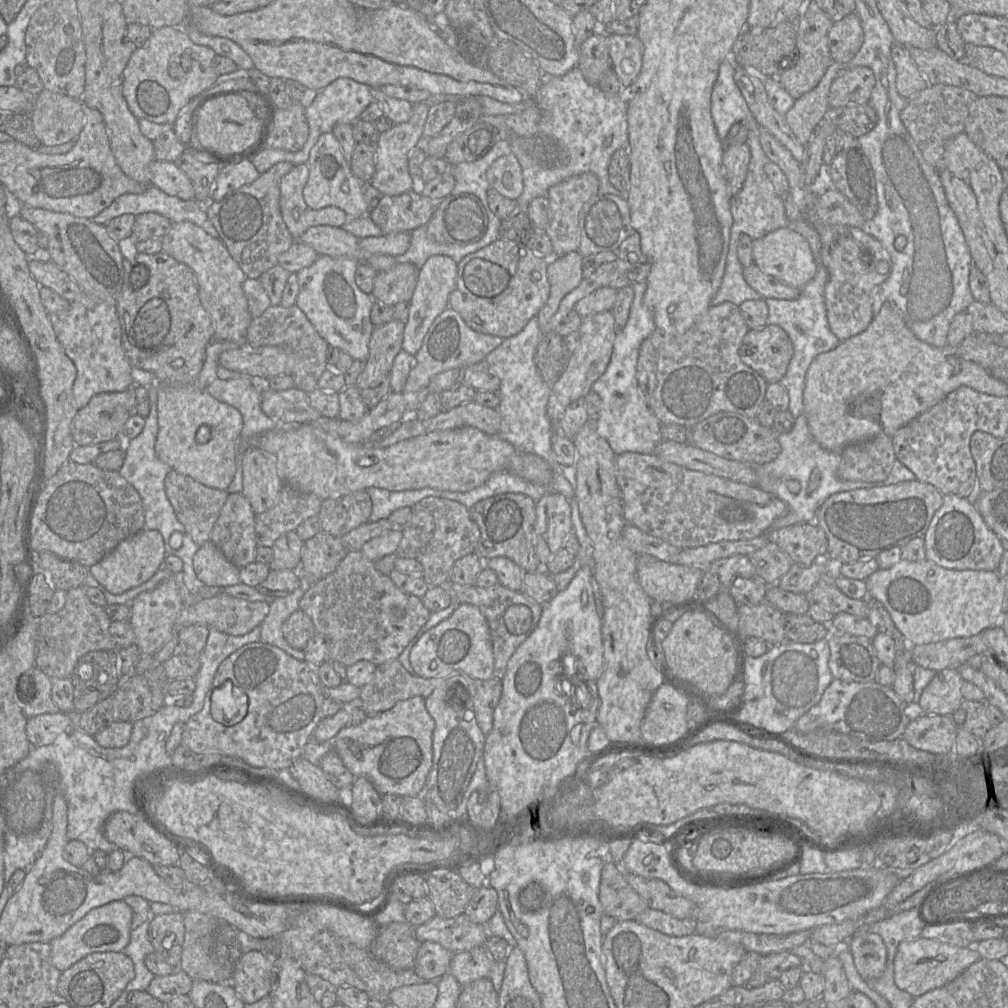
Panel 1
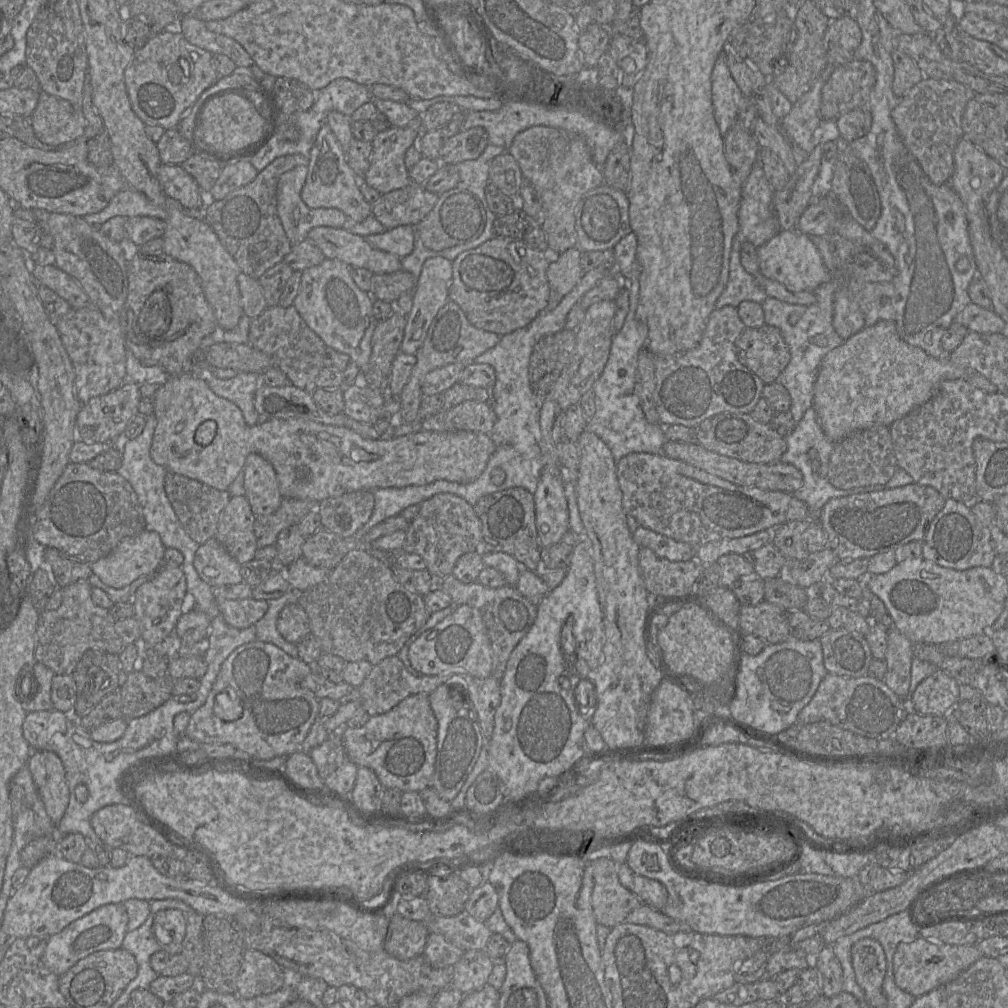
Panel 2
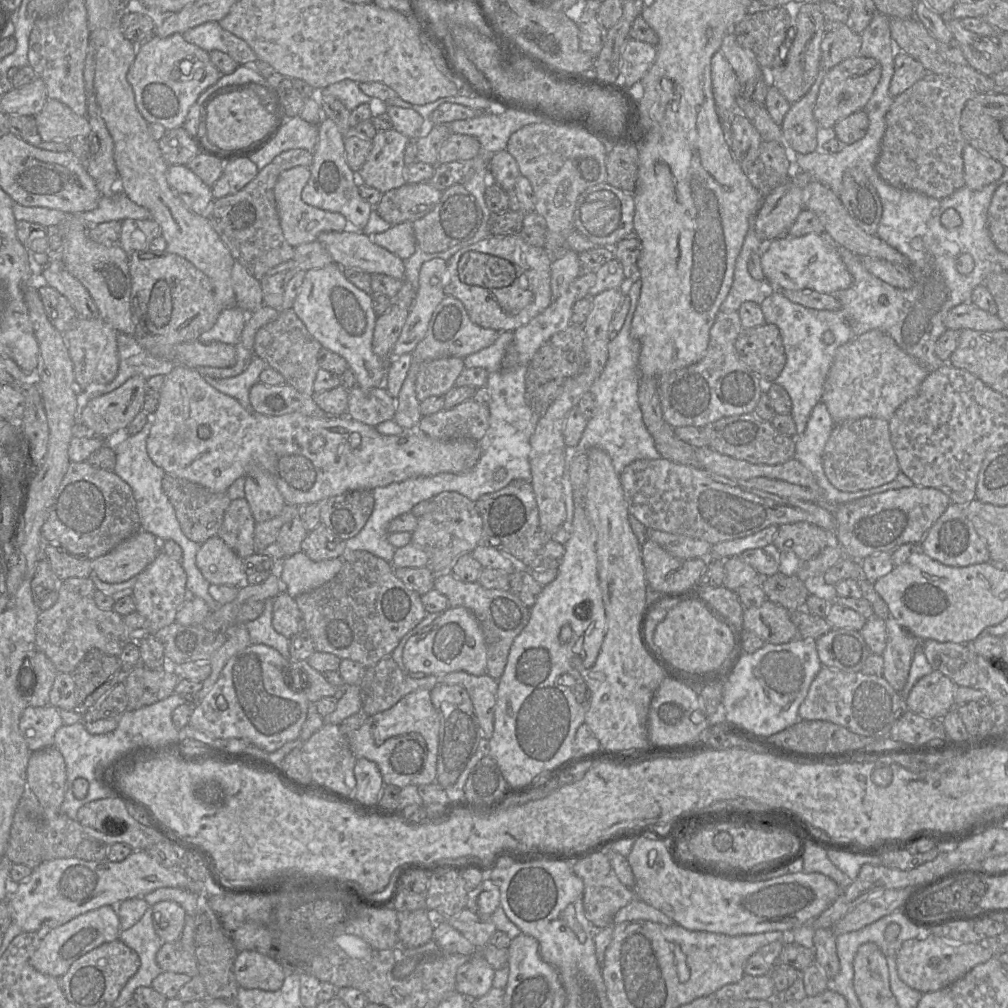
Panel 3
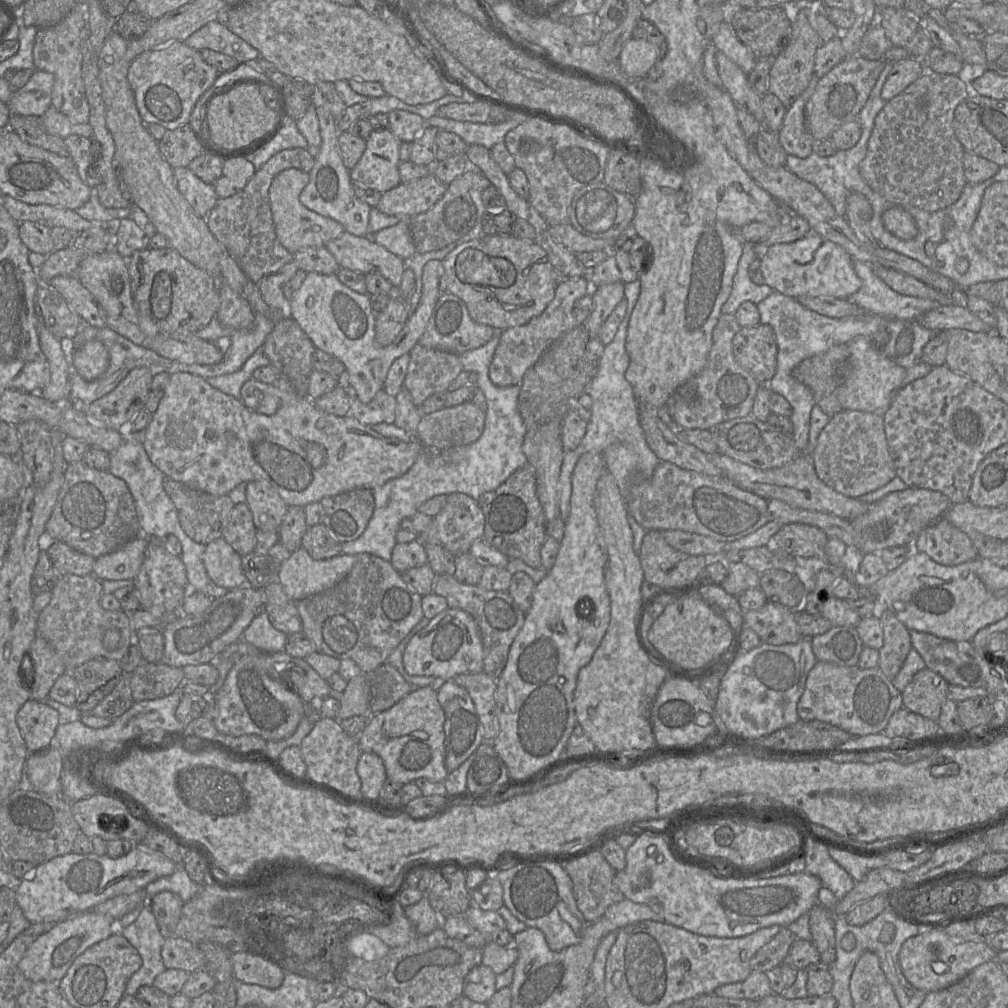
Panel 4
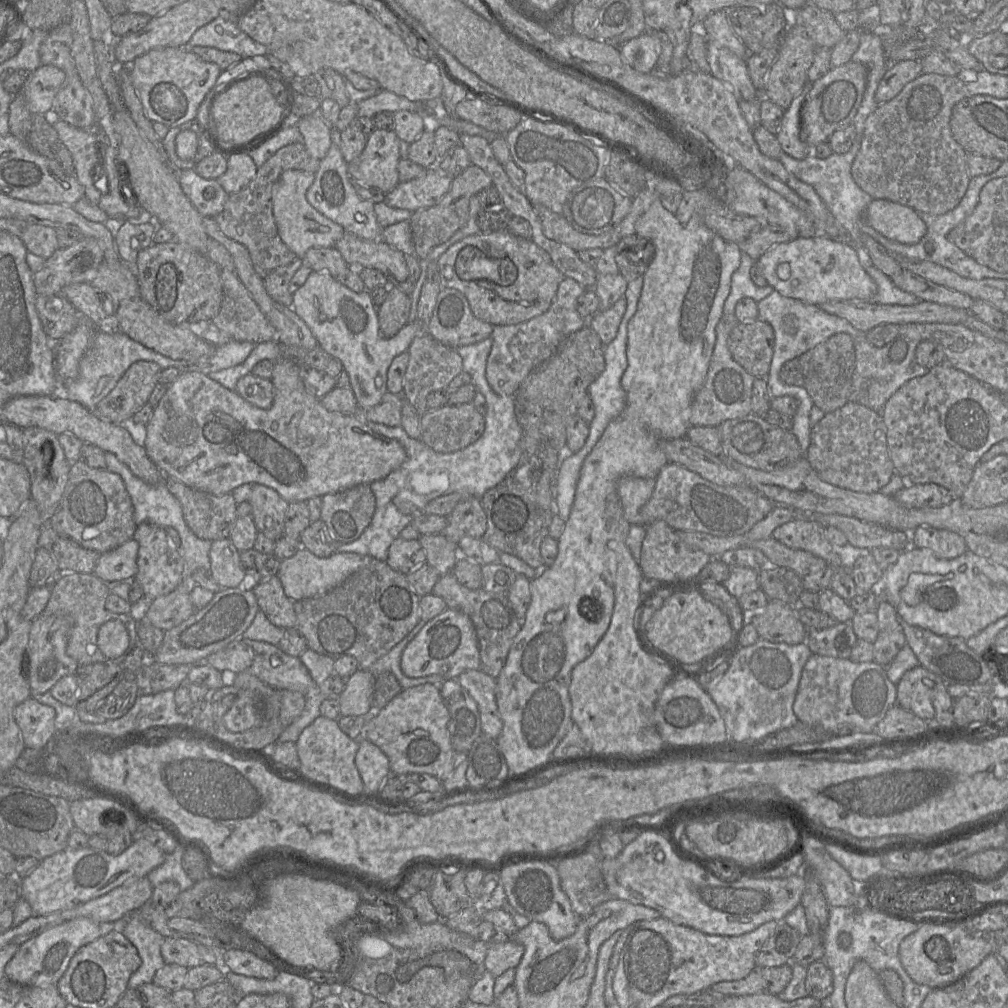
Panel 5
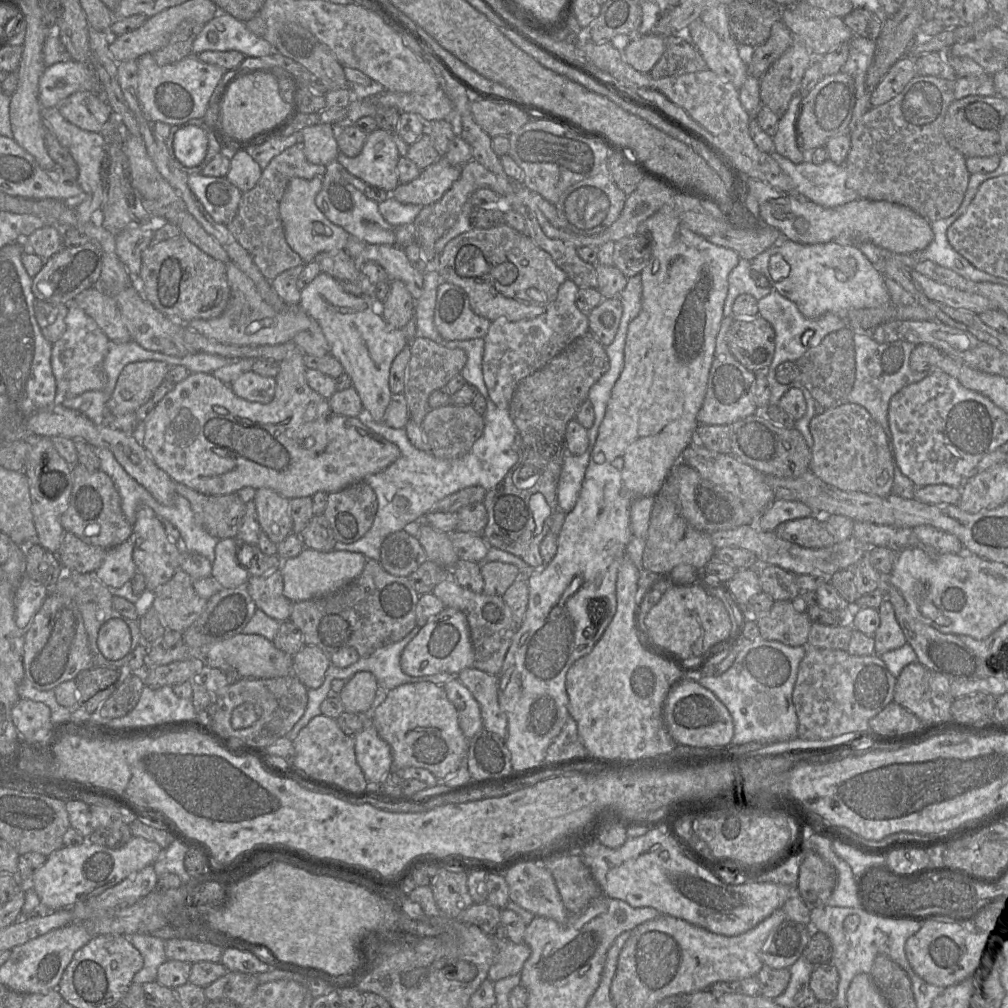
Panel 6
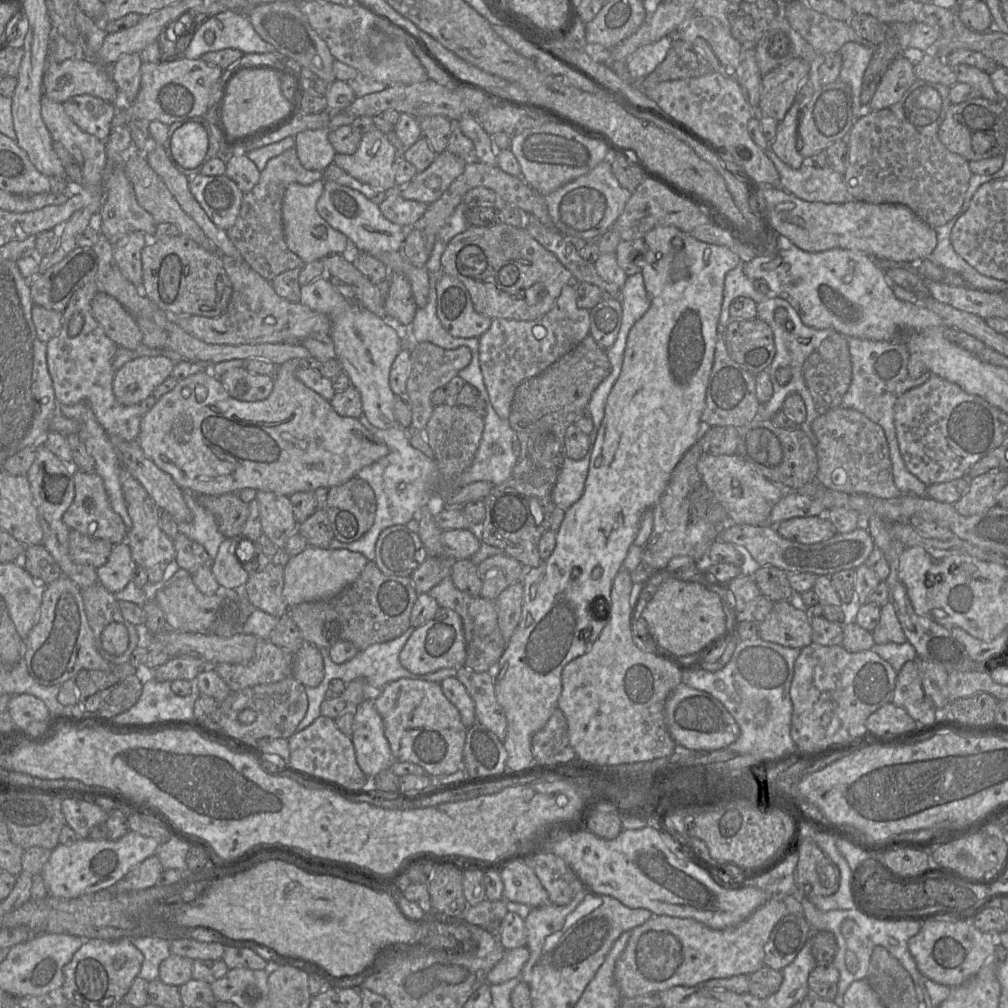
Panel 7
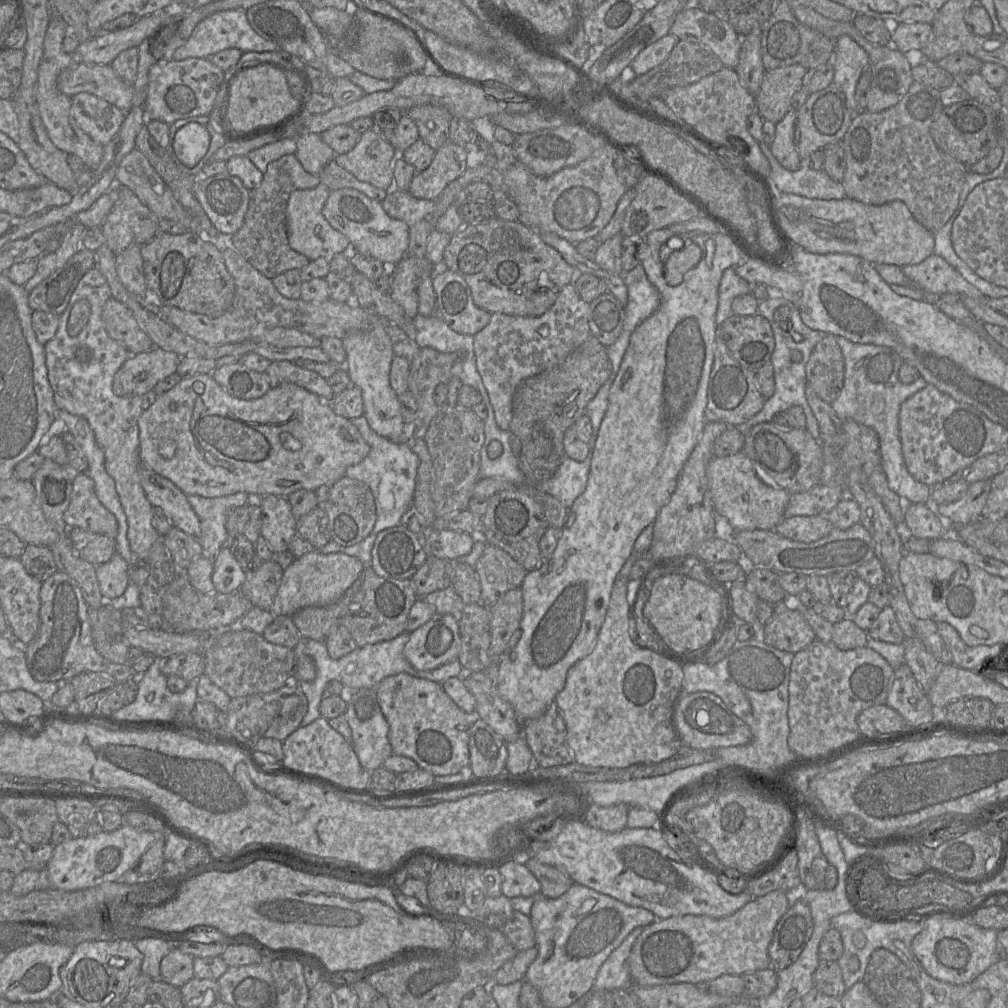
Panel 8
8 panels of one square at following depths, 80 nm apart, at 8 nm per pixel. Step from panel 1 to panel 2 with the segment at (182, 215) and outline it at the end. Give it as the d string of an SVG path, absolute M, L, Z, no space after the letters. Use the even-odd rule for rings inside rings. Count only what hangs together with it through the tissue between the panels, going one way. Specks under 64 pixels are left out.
M125 188L118 192L102 211L88 214L83 219L94 227L99 227L115 216L131 217L152 217L165 221L167 211L152 201L141 192L131 188Z

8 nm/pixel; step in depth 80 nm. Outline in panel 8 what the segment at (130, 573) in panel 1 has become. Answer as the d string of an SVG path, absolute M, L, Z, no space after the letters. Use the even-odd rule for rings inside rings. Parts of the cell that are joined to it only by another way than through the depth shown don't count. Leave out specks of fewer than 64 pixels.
M117 552L108 562L96 566L96 576L105 601L120 597L131 582L129 564Z

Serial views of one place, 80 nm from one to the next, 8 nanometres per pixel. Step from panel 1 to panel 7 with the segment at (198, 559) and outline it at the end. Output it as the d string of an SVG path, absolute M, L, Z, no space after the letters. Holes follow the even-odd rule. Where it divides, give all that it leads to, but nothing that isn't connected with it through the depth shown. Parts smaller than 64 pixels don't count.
M226 538L212 560L211 571L222 591L242 588L248 580L248 572L235 555L239 544L235 539Z

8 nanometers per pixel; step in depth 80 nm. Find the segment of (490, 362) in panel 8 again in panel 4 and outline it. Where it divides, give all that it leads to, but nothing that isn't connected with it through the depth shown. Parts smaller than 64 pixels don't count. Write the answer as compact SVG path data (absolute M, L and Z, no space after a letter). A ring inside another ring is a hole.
M588 276L561 279L555 296L542 314L532 318L527 324L508 328L499 332L499 344L489 366L489 378L498 387L508 387L521 383L526 371L533 366L543 353L563 334L574 329L577 321L573 315L576 300L591 294Z

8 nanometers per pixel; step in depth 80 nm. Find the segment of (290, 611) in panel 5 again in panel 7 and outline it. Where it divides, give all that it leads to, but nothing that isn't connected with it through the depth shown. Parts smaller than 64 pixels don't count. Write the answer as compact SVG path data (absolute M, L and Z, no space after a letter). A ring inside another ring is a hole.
M271 562L261 572L249 575L244 590L255 609L279 618L289 609L282 594L283 584L284 568Z

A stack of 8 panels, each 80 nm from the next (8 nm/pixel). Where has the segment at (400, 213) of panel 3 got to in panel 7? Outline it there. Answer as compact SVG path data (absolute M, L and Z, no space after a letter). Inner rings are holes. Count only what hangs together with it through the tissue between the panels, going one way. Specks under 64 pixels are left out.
M448 150L437 154L434 161L422 172L418 172L405 186L399 186L399 194L406 200L431 204L438 200L459 177L467 161Z

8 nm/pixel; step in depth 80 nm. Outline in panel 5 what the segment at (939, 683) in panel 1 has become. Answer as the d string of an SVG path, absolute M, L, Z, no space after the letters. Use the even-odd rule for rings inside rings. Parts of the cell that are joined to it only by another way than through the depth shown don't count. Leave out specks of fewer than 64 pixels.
M919 665L905 672L897 684L896 704L919 718L934 722L933 689L943 680Z

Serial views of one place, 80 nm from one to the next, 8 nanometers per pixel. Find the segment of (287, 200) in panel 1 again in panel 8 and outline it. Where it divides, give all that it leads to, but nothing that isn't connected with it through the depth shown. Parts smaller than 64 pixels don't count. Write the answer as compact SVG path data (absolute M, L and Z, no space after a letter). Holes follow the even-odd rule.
M322 182L313 189L295 190L291 193L286 209L287 237L290 247L310 261L318 258L331 259L339 253L351 251L345 235L334 229L323 215L323 206L331 190Z

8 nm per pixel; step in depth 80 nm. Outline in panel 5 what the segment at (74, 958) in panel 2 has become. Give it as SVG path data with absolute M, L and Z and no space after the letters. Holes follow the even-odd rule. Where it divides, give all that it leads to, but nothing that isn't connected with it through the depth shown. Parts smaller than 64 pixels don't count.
M77 918L53 927L19 946L5 967L6 976L14 983L49 987L56 985L66 972L76 951L104 934L104 925L88 918Z

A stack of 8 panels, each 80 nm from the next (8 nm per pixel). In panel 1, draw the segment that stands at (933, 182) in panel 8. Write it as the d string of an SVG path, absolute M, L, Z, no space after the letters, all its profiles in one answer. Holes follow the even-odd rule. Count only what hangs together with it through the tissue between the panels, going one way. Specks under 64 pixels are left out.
M928 84L916 96L908 100L900 113L900 119L920 149L925 161L938 168L946 143L964 131L969 109L978 96L962 87L946 84Z

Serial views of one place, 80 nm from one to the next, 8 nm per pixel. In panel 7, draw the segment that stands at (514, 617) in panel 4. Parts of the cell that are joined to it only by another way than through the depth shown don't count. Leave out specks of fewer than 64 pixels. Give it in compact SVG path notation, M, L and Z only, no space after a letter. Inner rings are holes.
M451 577L434 586L428 594L441 608L449 608L461 616L467 652L464 666L476 672L493 672L508 642L503 638L498 625L495 601L462 592L454 585Z

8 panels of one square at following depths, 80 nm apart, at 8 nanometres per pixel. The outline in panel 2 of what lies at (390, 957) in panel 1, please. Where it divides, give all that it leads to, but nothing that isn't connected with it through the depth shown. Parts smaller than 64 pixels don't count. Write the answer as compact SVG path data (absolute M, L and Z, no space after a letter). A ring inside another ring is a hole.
M390 912L390 921L383 949L399 960L423 954L429 930L426 922L414 921Z

